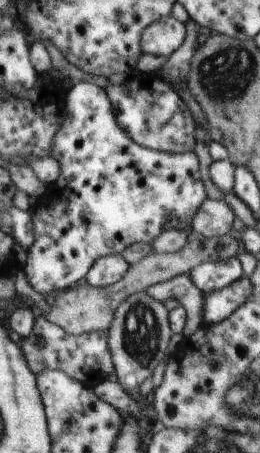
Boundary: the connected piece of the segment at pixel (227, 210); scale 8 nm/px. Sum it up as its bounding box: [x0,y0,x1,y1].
[193,200,236,238]

